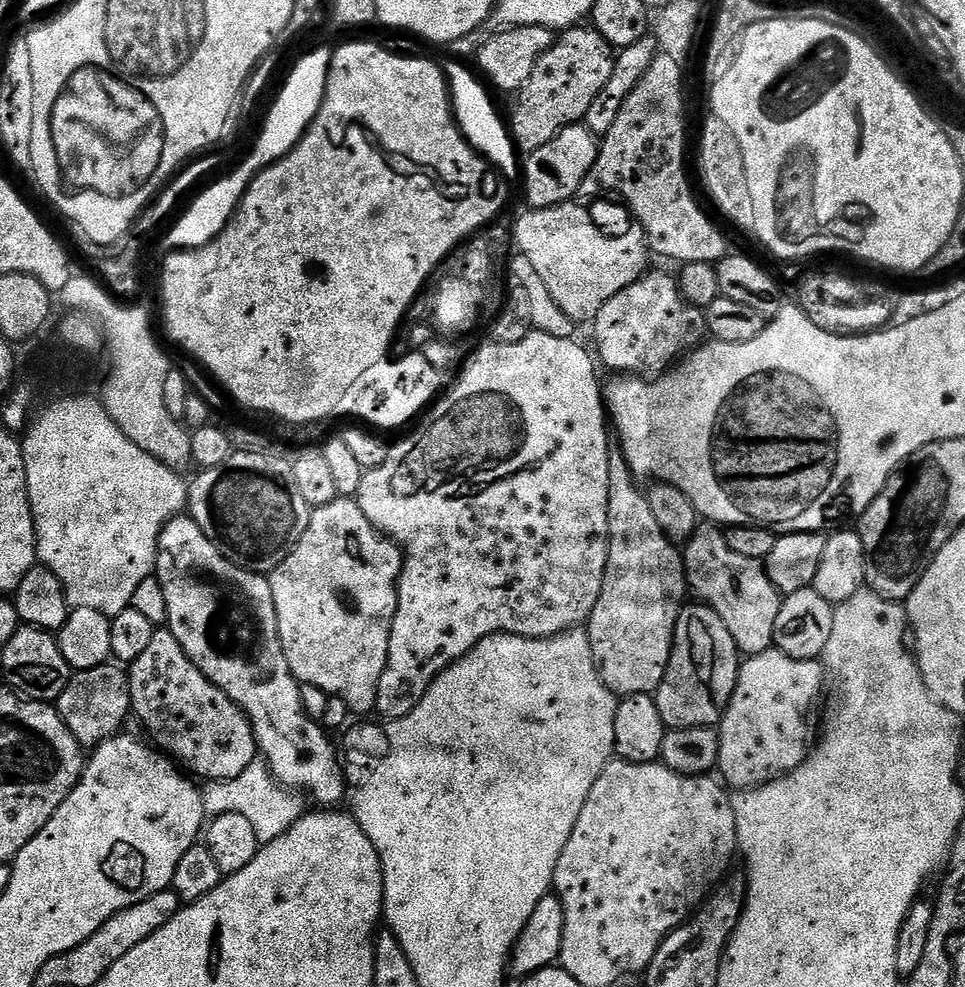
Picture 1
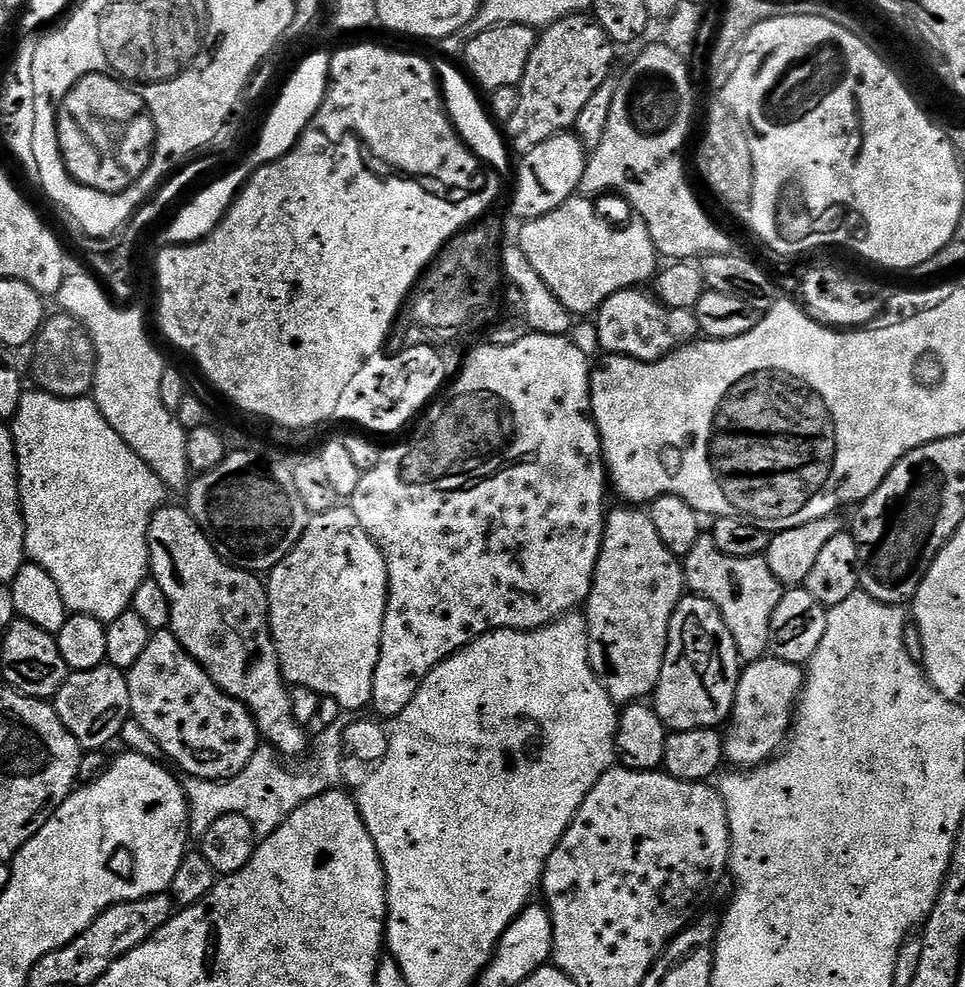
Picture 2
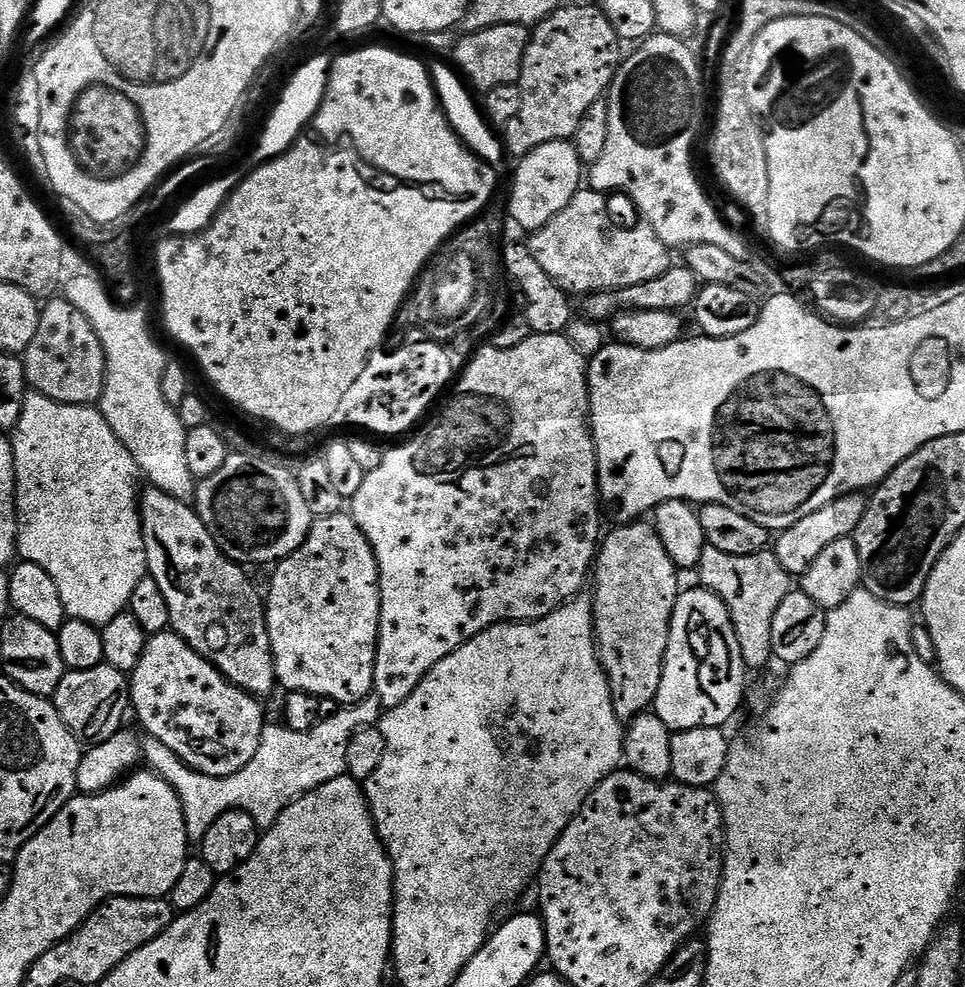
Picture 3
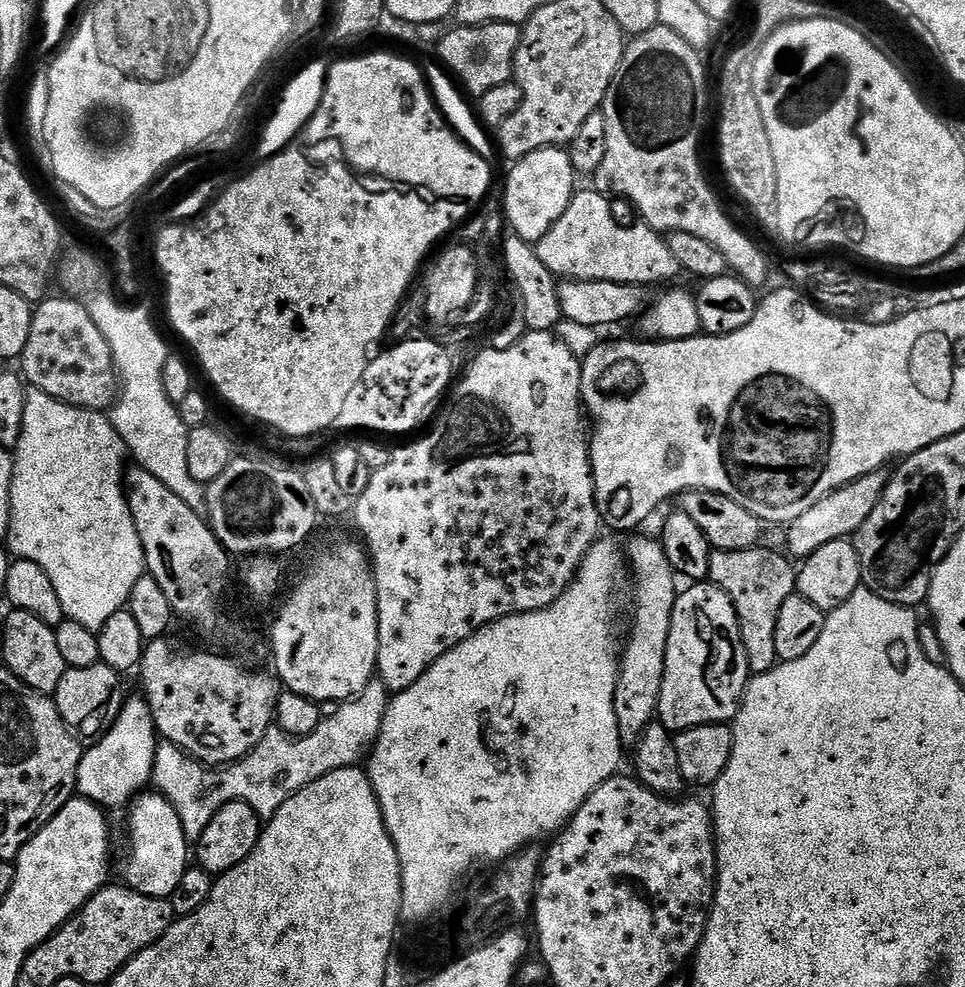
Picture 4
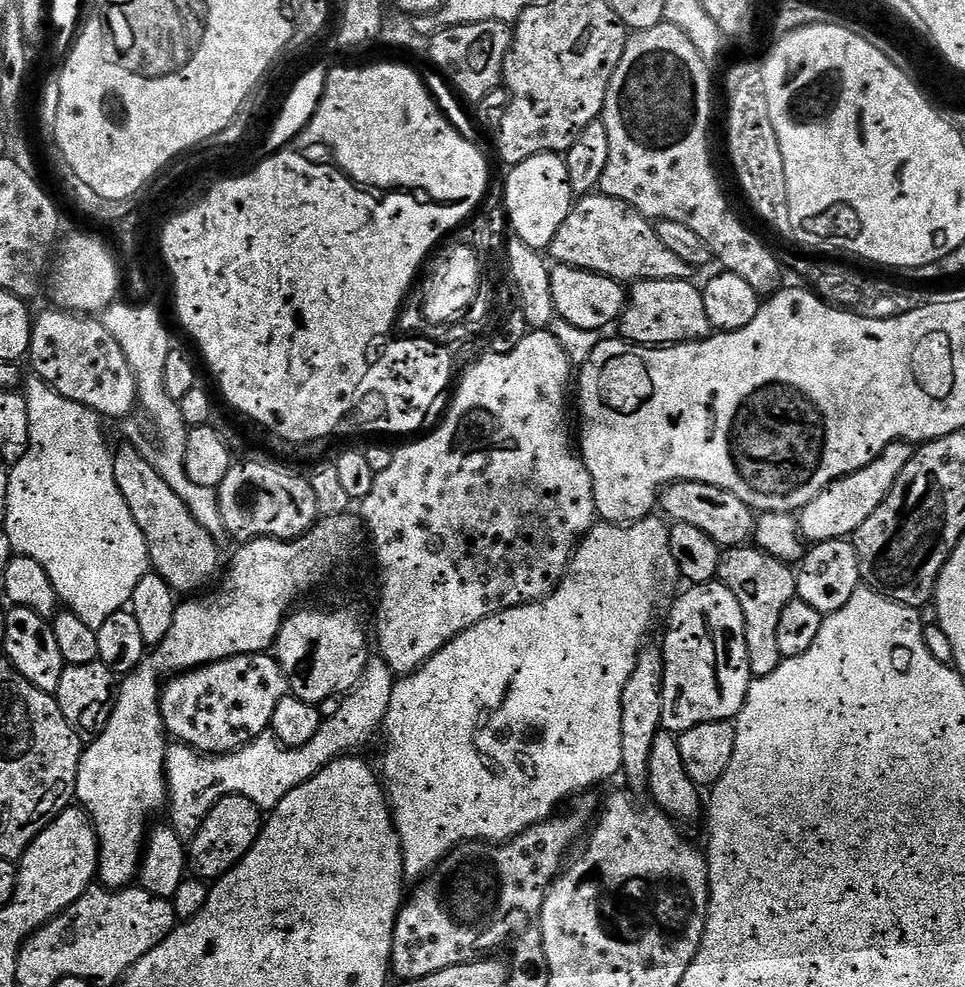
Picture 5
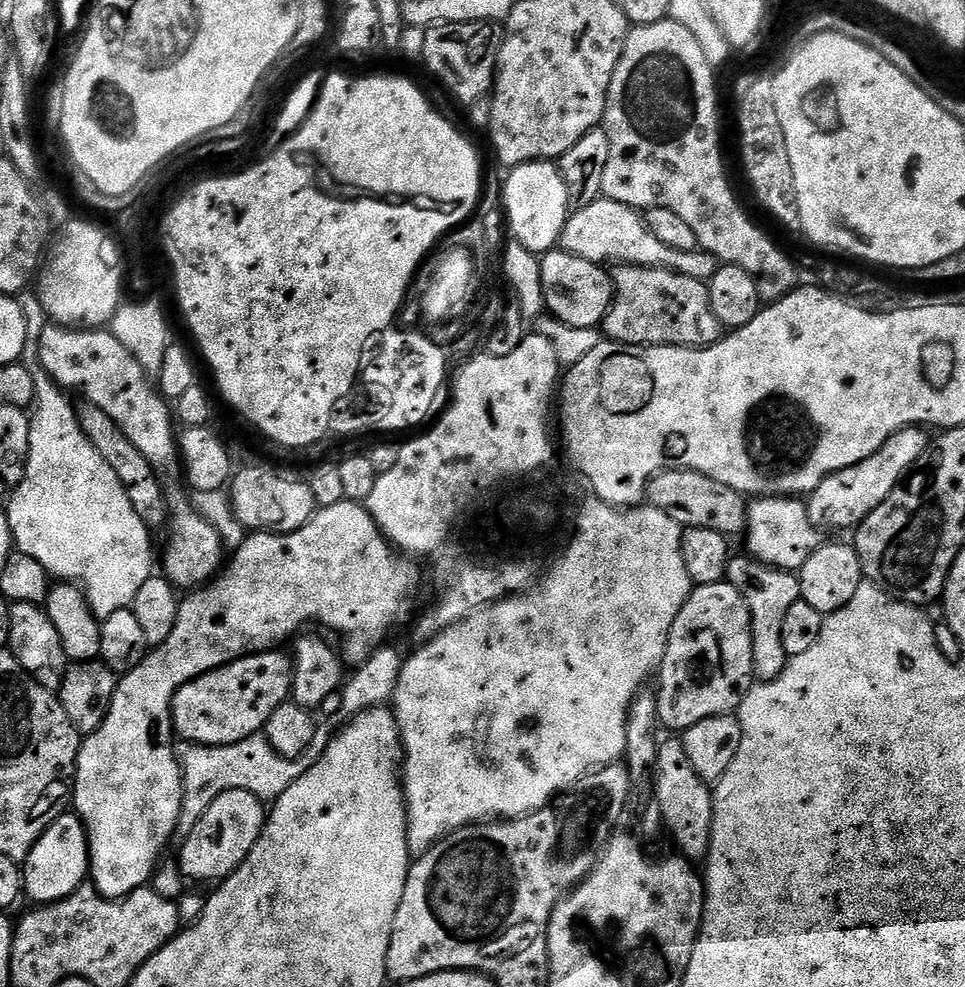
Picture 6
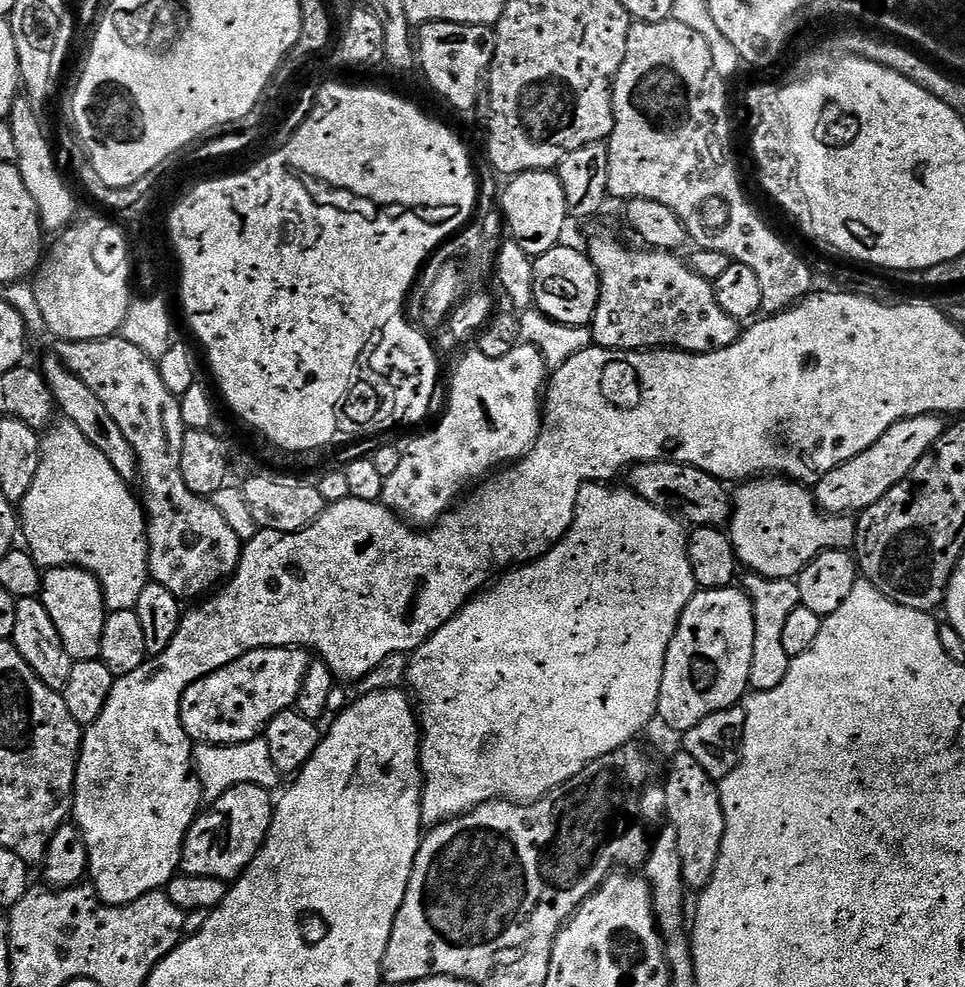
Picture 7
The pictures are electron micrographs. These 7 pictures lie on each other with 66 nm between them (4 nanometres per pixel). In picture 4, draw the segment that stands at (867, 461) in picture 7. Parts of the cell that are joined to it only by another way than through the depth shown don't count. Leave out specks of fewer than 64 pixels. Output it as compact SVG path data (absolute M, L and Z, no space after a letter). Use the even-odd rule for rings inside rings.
M884 470L866 474L846 486L842 486L837 492L831 492L829 496L822 498L822 502L818 502L818 506L810 506L810 510L806 510L806 514L794 518L786 528L786 532L788 532L787 555L792 558L803 558L814 554L814 550L826 546L826 542L855 537L862 522L866 522L866 518L870 518L870 514L874 514L884 493L884 487L888 485L888 477L889 473Z

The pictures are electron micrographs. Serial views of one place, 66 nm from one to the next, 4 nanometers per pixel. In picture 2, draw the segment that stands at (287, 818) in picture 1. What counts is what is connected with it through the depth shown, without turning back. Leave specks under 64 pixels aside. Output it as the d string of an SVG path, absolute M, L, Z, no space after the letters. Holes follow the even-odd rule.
M341 715L336 722L323 727L316 740L310 746L308 763L303 770L284 768L285 761L279 752L271 746L256 749L254 758L238 775L228 780L203 780L197 776L185 775L182 783L188 799L188 831L193 837L203 838L206 830L218 822L218 818L238 814L252 824L257 837L263 838L274 834L294 810L310 797L333 791L342 779L342 760L344 759L343 736L351 719Z

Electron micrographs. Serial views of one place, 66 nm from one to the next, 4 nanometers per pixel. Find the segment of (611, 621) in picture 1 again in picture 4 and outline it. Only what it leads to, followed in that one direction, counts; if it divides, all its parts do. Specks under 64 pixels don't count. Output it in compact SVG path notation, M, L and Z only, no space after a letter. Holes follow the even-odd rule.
M640 536L629 548L626 548L626 560L630 565L630 576L636 579L636 593L632 600L632 629L628 632L628 645L625 643L620 657L620 677L614 694L614 714L618 718L618 734L621 745L625 749L635 749L644 737L644 731L657 719L660 710L662 682L666 674L666 646L670 638L670 622L672 611L678 595L677 577L674 575L670 562L664 553L659 539Z

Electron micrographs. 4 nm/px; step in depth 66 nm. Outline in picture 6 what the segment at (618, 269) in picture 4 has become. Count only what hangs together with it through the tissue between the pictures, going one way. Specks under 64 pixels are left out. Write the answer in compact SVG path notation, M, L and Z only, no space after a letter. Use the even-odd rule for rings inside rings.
M603 198L590 202L590 206L585 208L577 208L569 215L560 235L559 247L601 266L629 264L643 268L668 268L671 272L686 274L686 278L694 278L703 284L714 278L721 265L721 261L709 252L674 250L658 242L658 238L650 234L647 219L637 209Z

